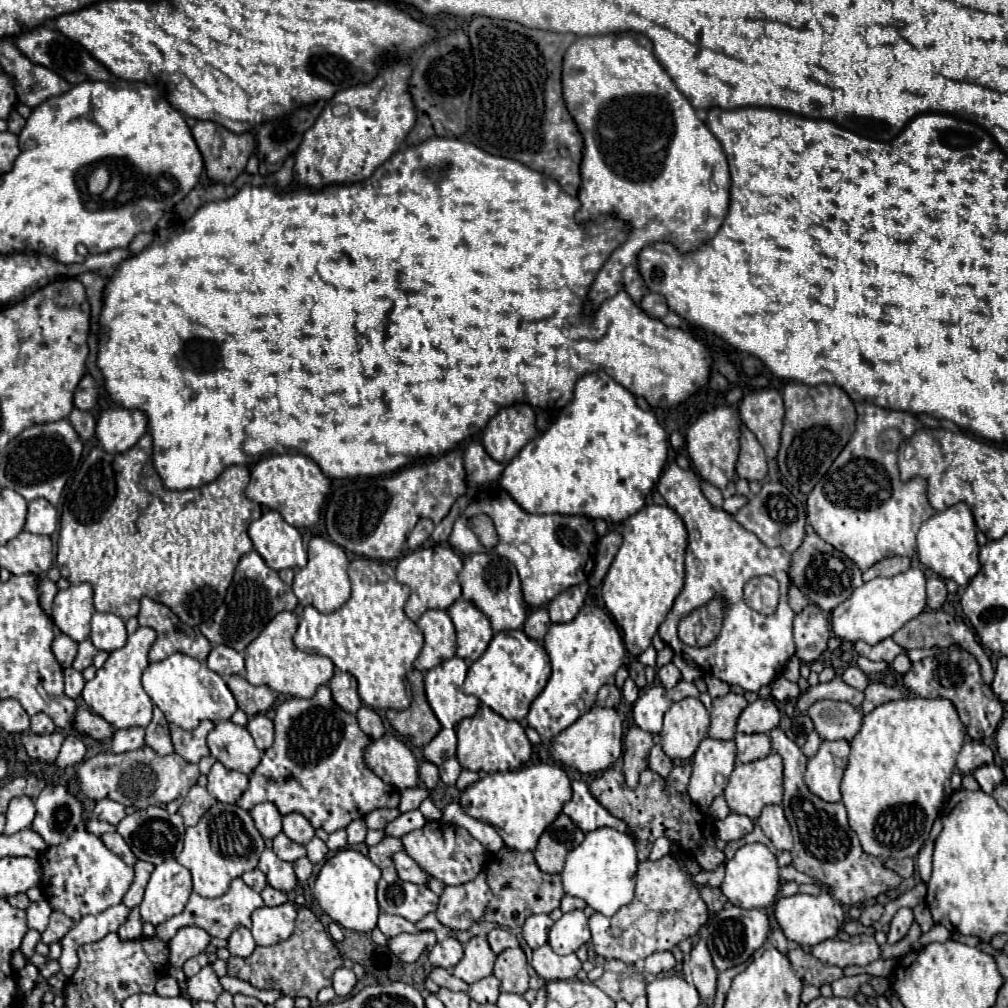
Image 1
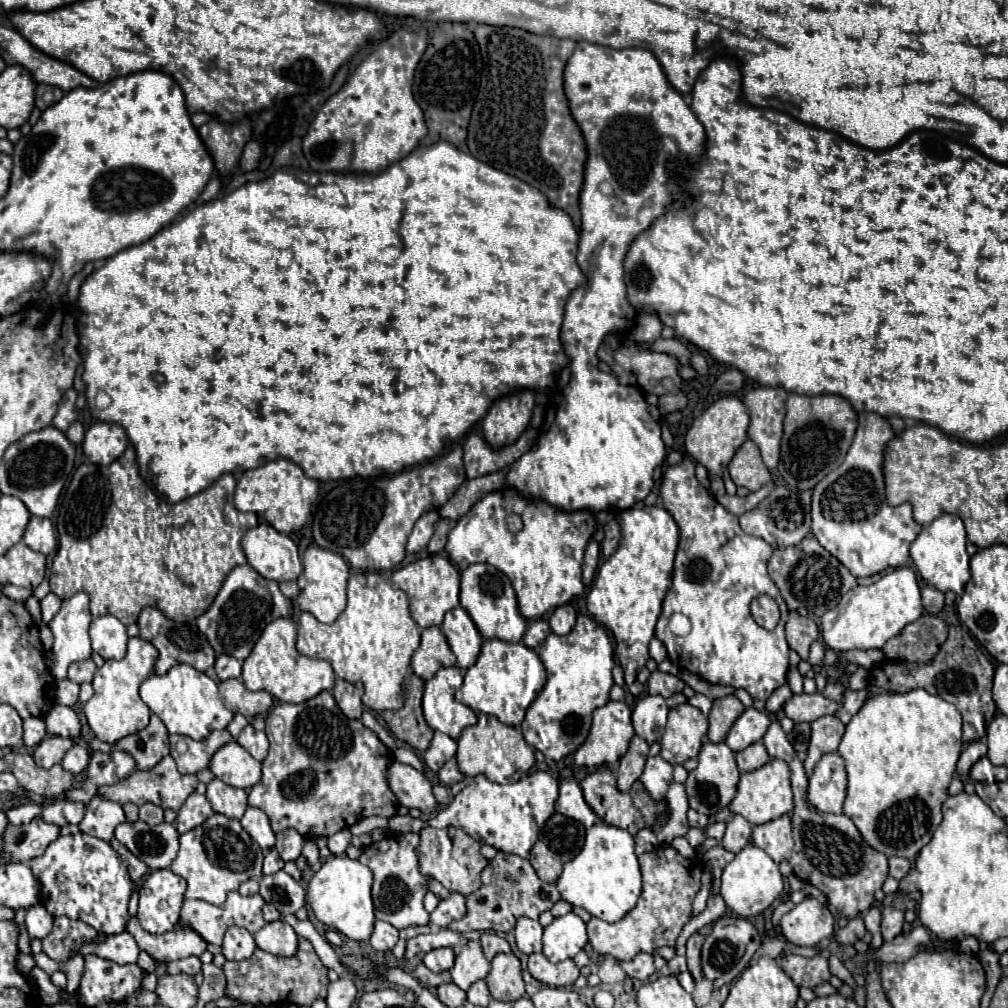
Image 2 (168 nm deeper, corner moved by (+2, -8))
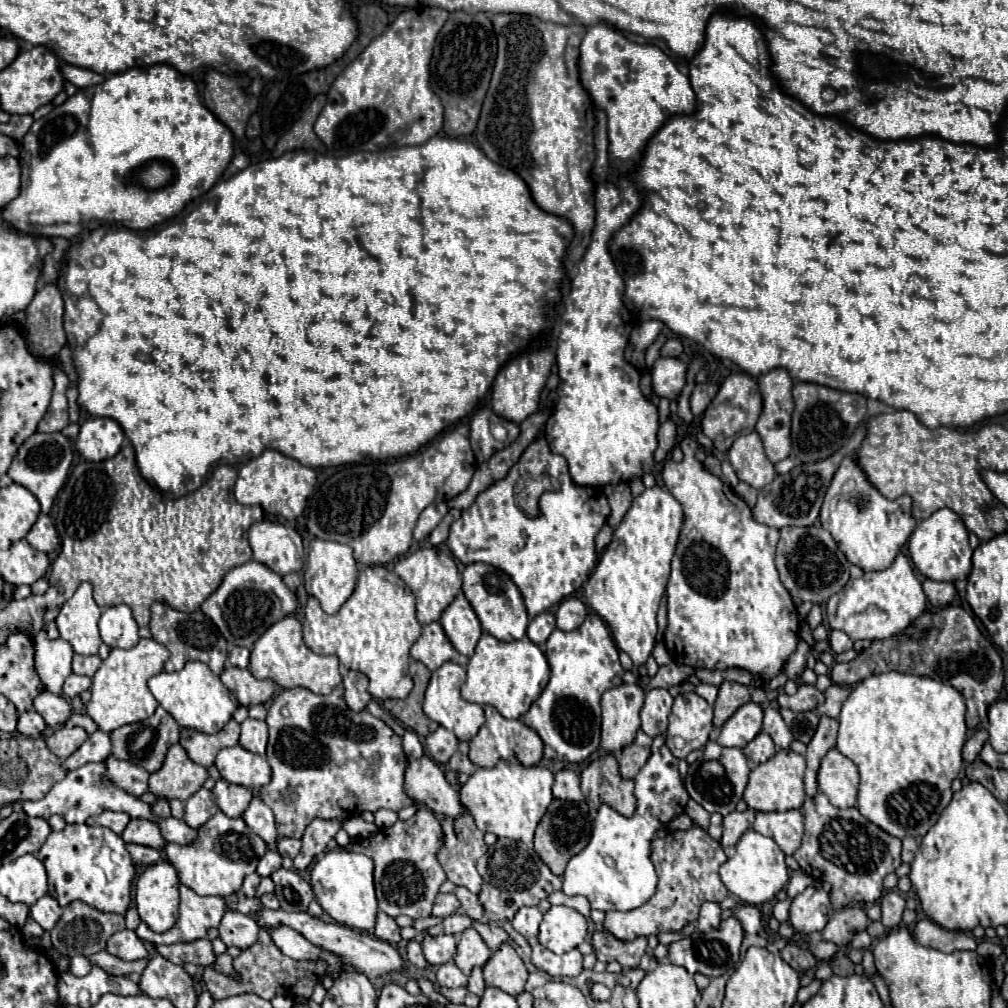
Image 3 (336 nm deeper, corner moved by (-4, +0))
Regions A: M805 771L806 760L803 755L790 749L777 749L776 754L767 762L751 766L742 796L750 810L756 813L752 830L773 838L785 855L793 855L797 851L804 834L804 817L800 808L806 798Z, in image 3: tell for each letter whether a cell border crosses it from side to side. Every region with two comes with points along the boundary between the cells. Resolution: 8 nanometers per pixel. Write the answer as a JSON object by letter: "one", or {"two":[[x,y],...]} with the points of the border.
{"A":{"two":[[799,809],[758,811],[756,813]]}}

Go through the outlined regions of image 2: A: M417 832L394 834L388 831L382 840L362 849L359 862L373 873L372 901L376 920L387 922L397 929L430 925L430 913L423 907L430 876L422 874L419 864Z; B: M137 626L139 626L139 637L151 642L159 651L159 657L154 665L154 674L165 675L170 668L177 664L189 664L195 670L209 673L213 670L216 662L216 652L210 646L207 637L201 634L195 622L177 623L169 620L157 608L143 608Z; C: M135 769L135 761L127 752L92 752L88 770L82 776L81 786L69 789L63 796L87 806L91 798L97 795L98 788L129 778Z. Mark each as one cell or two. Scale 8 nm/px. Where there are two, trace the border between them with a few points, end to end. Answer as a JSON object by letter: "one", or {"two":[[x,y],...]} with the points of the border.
{"A":"one","B":"one","C":"one"}

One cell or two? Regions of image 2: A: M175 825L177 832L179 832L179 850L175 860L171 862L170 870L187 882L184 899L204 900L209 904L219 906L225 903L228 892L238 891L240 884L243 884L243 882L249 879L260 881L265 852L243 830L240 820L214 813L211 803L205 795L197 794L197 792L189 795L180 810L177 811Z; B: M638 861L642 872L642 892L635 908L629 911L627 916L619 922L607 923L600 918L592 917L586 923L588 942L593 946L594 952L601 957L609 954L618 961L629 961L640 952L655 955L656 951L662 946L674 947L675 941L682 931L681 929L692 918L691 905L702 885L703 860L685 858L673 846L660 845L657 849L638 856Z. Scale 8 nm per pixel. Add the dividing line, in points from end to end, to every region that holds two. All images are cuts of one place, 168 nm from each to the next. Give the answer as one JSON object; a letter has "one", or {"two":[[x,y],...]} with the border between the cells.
{"A":{"two":[[214,813],[199,825],[179,835]]},"B":"one"}

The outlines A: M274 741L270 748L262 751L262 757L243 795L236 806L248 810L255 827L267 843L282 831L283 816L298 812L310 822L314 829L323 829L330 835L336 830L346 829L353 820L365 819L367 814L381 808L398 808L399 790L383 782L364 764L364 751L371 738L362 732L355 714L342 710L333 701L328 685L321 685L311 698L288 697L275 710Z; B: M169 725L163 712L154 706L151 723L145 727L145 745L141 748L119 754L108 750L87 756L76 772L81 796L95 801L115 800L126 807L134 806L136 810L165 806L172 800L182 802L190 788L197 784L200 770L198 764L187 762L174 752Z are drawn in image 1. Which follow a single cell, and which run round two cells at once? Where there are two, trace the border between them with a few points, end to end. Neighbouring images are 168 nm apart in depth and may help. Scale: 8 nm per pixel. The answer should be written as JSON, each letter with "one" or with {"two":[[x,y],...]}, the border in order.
{"A":{"two":[[248,810],[261,801],[271,801],[282,816]]},"B":{"two":[[145,745],[148,745],[160,754],[173,751]]}}

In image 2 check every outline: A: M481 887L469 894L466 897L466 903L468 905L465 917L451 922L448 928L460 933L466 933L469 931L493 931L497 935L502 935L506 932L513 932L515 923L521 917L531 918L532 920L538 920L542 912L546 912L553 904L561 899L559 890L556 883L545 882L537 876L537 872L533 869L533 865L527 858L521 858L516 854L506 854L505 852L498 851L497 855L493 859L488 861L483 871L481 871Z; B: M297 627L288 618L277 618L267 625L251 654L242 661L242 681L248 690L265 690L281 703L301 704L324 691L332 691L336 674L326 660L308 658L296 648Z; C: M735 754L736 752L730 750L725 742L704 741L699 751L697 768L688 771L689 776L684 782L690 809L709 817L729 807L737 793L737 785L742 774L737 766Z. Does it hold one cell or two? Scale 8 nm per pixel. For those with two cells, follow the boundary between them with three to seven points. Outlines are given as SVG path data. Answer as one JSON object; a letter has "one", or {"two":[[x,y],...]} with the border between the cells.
{"A":"one","B":"one","C":"one"}

